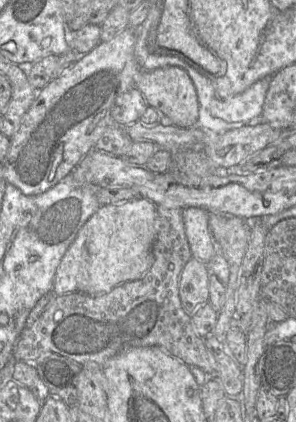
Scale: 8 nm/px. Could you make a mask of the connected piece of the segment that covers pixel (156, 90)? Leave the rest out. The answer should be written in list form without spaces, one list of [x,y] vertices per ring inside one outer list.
[[[168,66],[153,70],[141,69],[135,76],[134,86],[143,94],[149,106],[171,119],[173,124],[185,128],[198,126],[200,105],[197,91],[183,68]]]

